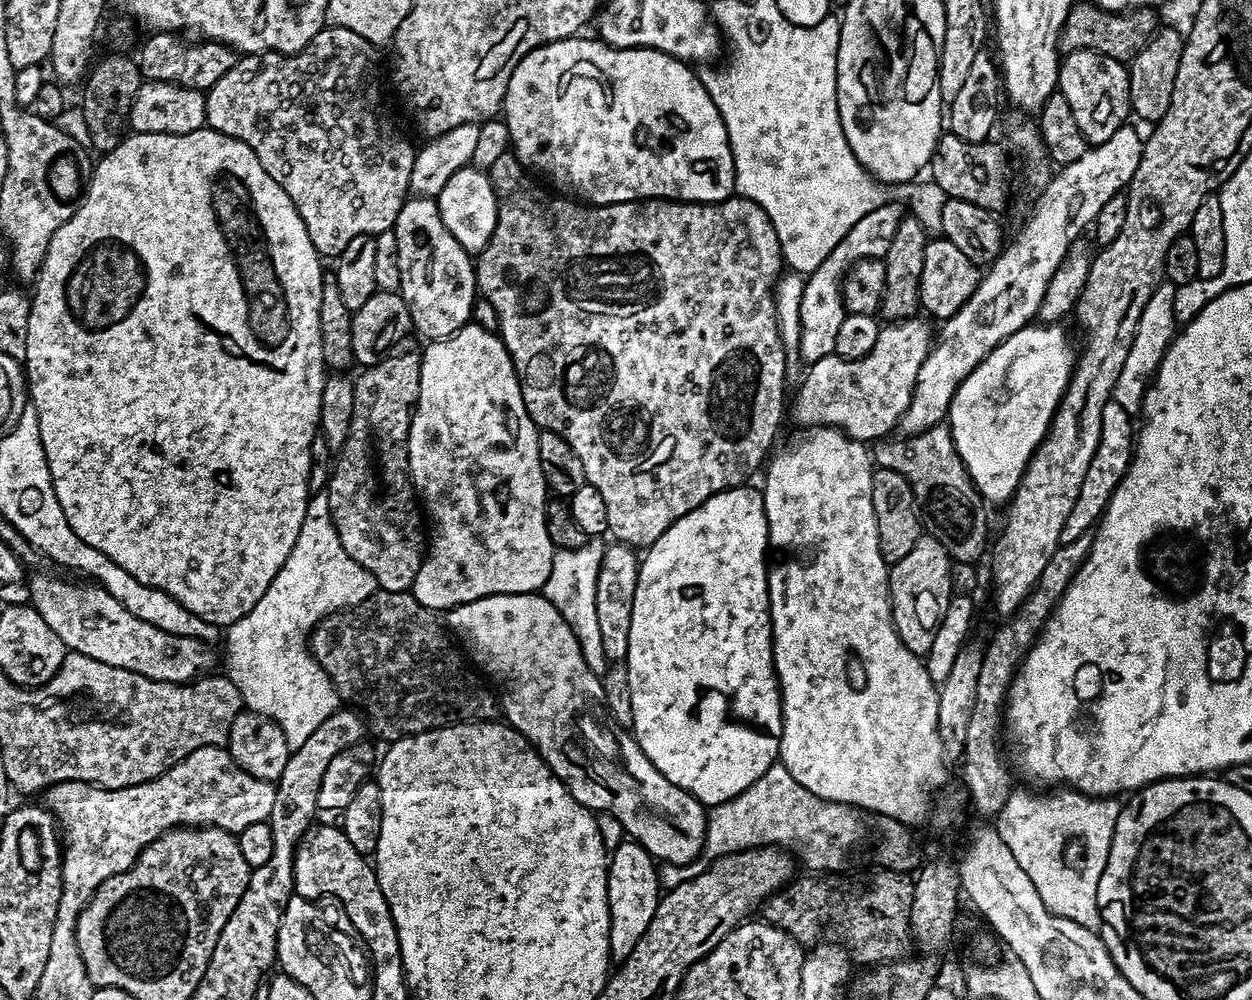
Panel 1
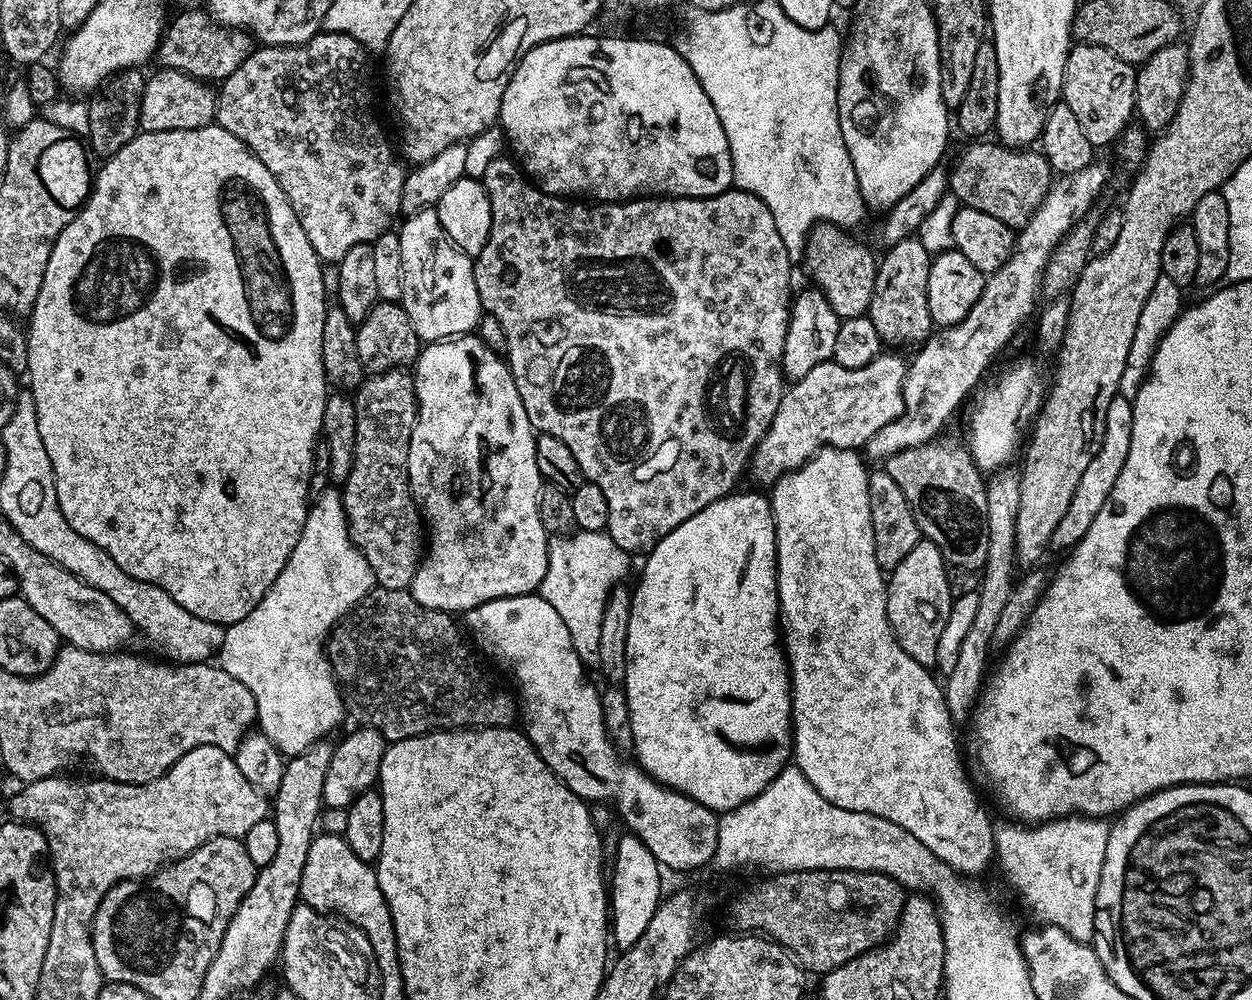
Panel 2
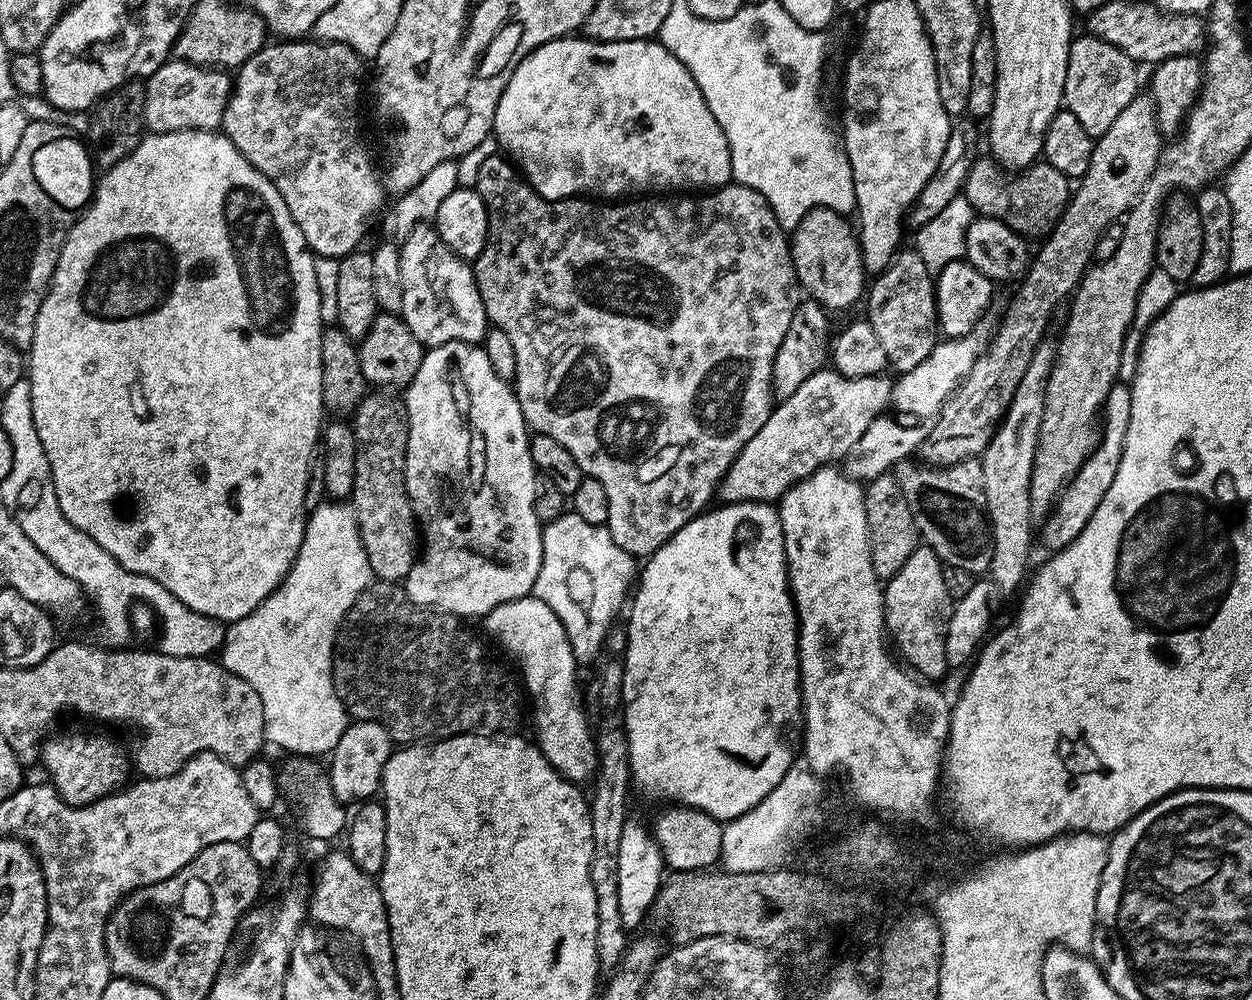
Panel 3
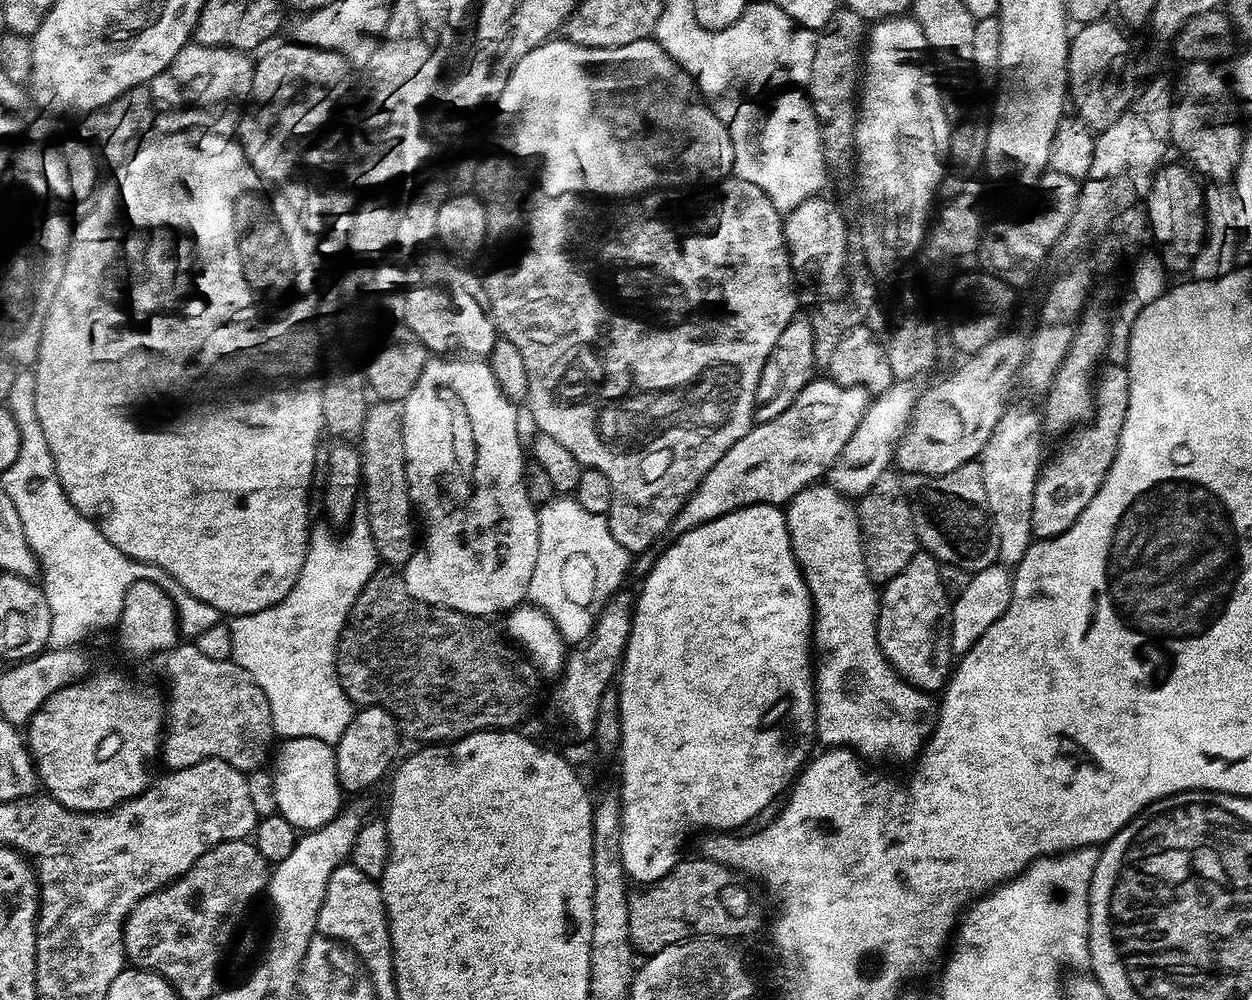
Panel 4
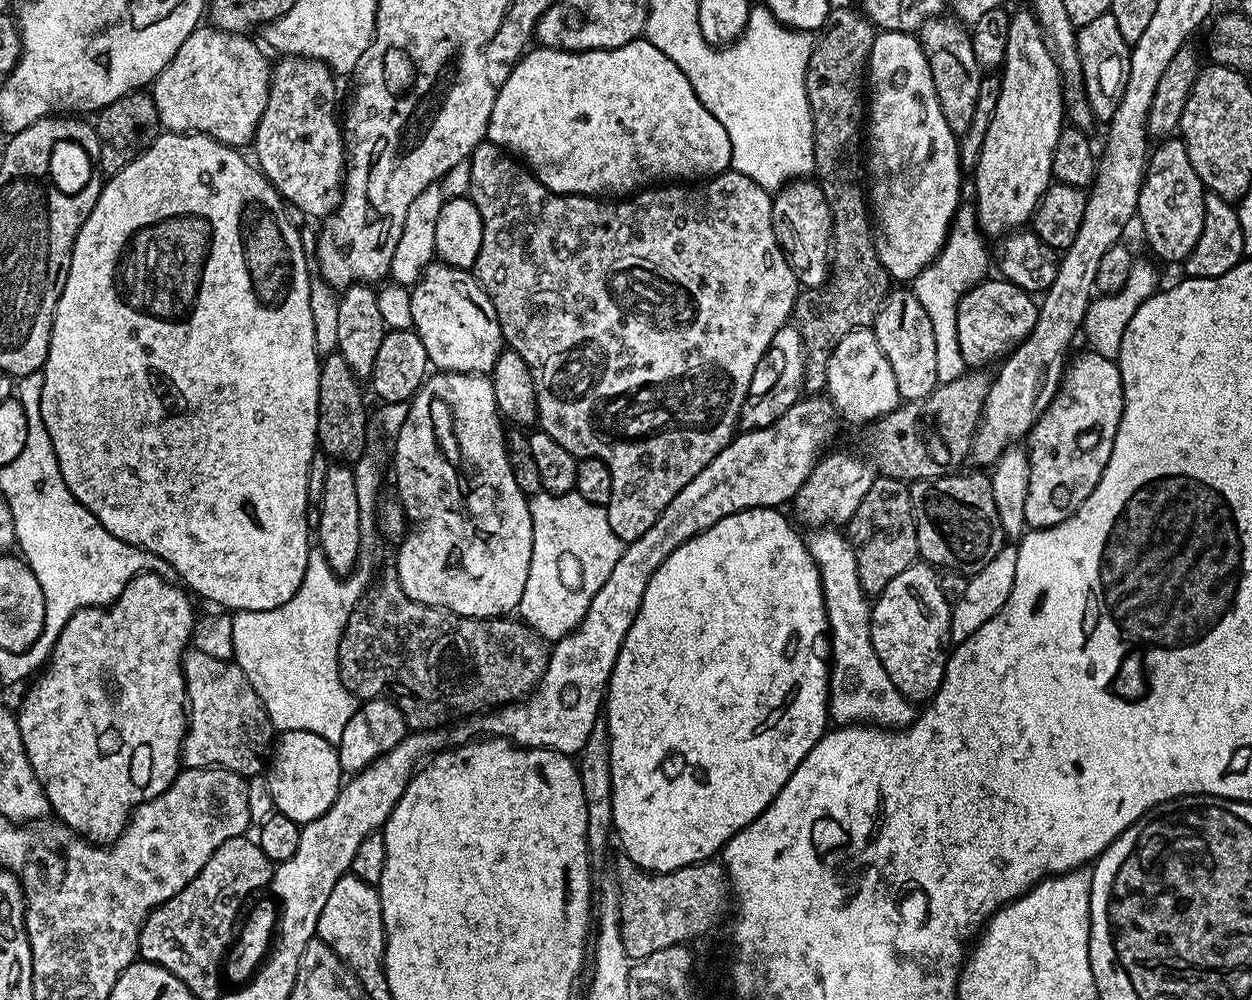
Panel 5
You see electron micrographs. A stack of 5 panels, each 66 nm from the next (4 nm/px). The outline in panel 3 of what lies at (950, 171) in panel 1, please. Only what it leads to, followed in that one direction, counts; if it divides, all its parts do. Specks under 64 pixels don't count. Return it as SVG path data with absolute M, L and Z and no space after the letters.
M973 159L965 176L962 195L970 202L973 213L994 218L1025 238L1047 233L1069 202L1070 177L1043 162L1031 164L1013 174L1001 168L995 159L987 159Z

